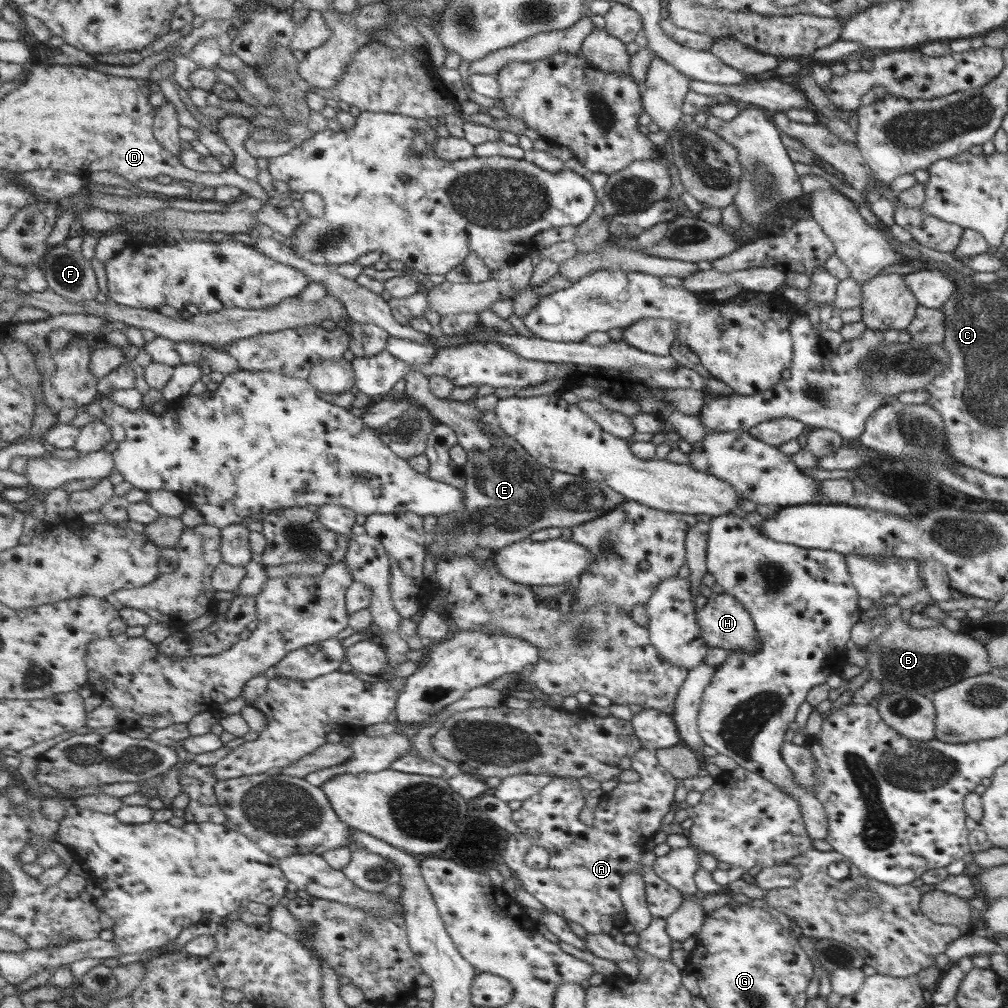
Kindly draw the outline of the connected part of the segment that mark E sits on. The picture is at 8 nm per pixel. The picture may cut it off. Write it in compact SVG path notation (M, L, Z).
M417 369L409 371L403 380L404 395L433 413L438 422L453 428L459 445L468 455L468 462L463 467L467 478L463 489L465 508L453 515L437 518L434 535L429 537L426 545L435 562L443 553L468 556L481 547L502 549L518 540L529 539L534 532L544 528L573 529L603 516L626 501L607 484L552 470L541 464L501 429L496 411L481 409L473 399L466 402L435 396L429 377Z

